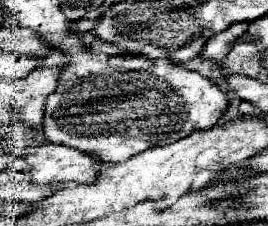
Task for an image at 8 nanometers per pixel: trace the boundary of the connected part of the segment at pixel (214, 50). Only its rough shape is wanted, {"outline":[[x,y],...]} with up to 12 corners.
{"outline":[[238,22],[214,34],[206,42],[200,58],[220,64],[232,42],[248,28]]}

